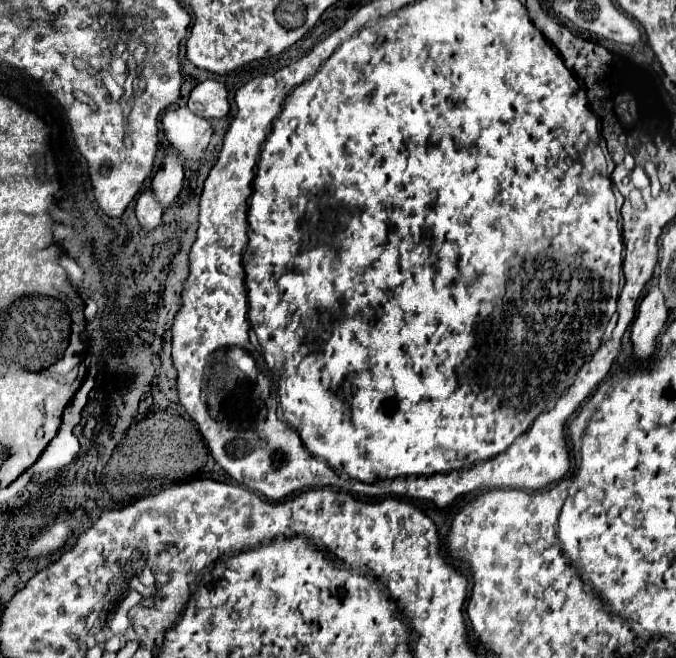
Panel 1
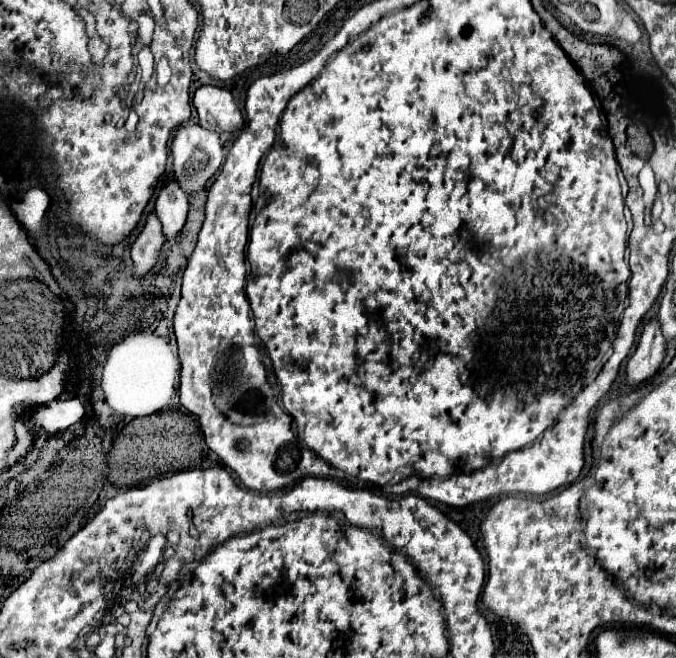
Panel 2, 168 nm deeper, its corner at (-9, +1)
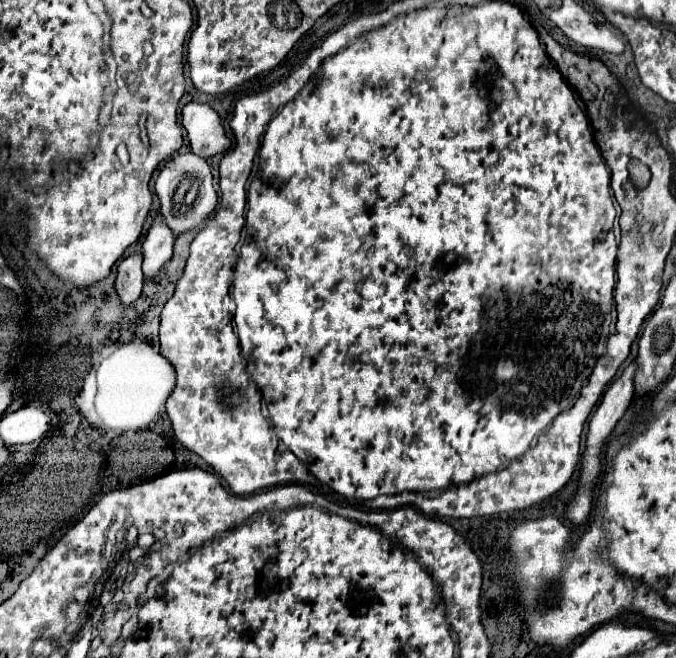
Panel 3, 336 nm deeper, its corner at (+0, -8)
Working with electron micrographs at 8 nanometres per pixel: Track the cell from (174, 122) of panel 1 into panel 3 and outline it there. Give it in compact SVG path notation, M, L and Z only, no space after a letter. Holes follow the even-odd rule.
M192 151L176 153L172 159L168 159L164 163L164 167L160 169L160 175L156 179L156 195L160 199L160 213L162 213L164 221L168 223L168 227L172 227L174 233L192 229L200 221L208 219L218 203L218 195L212 185L212 169L204 157L198 157ZM188 195L190 195L190 203L188 203ZM174 207L188 207L188 211L180 213Z

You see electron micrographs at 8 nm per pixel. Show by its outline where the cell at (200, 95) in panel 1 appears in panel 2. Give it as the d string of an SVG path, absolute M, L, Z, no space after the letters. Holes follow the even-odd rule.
M201 86L193 96L199 124L211 132L237 132L243 128L243 116L229 90L219 86Z

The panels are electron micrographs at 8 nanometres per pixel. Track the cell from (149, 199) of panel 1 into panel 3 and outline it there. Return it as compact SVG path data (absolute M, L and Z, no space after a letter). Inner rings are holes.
M136 251L134 255L126 257L118 265L118 275L116 275L116 291L122 299L122 303L130 305L134 303L144 285L144 273L142 273L142 251Z

